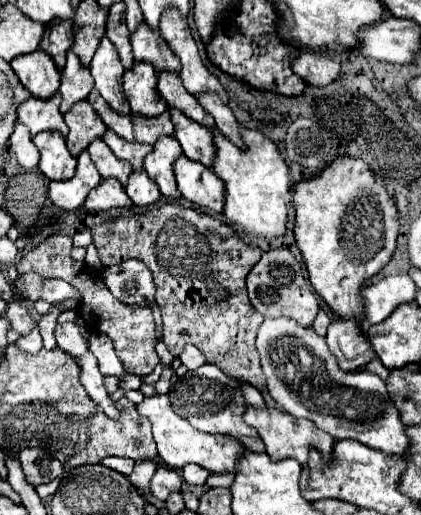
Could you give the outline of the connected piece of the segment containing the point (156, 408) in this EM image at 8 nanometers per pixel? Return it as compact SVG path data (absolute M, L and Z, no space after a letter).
M168 396L144 398L136 408L142 416L146 416L152 422L152 434L154 434L154 440L158 444L158 456L170 468L182 470L186 464L198 464L198 466L210 470L212 474L216 474L216 472L234 472L236 460L244 450L244 446L238 440L234 440L230 436L220 436L220 434L214 436L214 434L198 432L196 428L192 428L184 418L180 418L172 410Z

